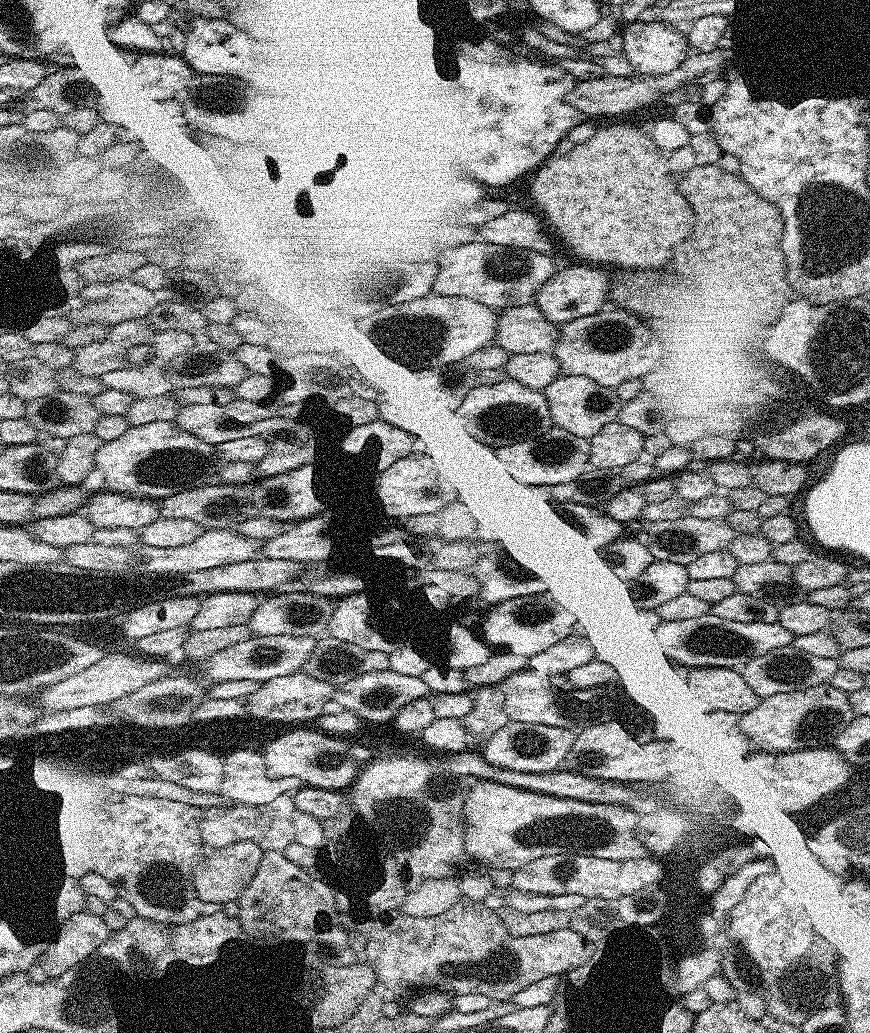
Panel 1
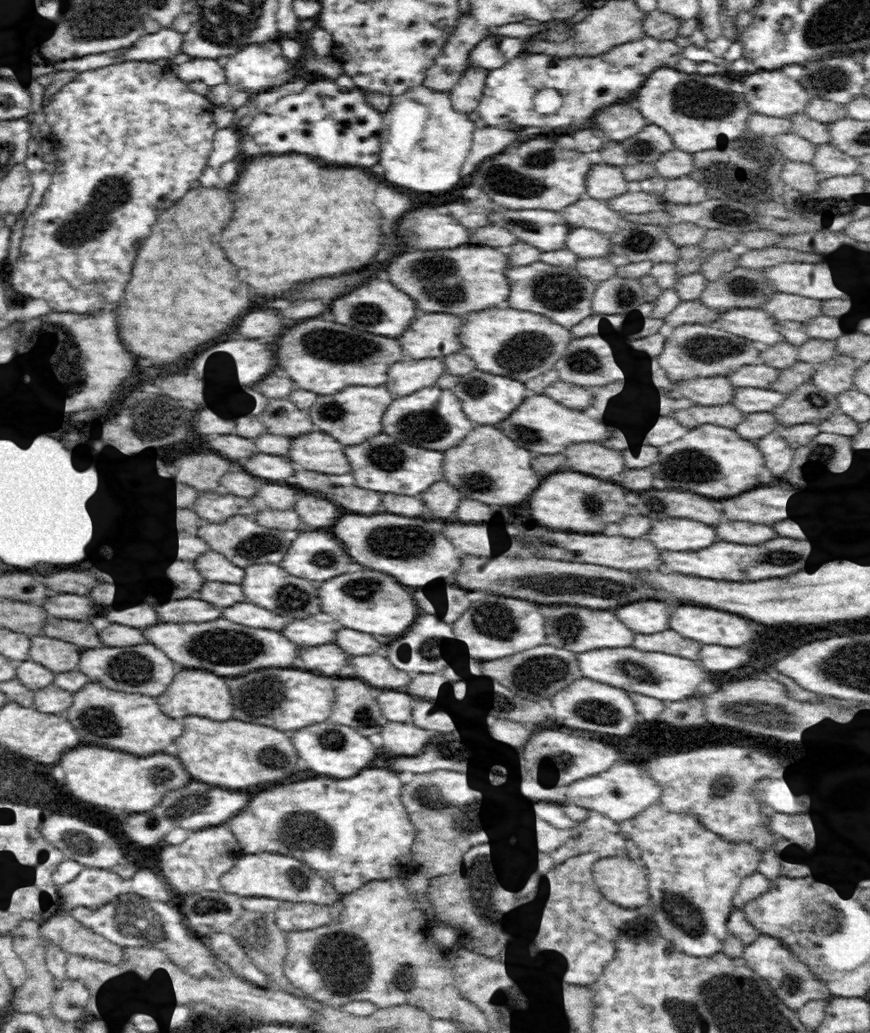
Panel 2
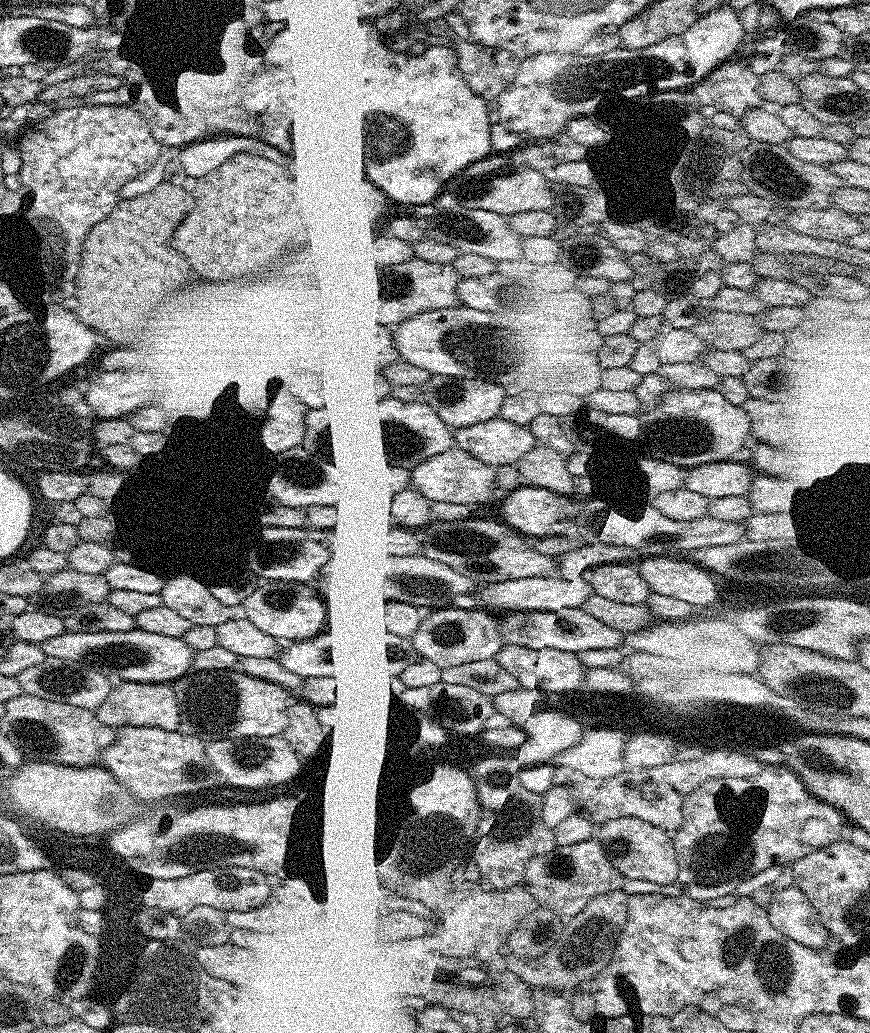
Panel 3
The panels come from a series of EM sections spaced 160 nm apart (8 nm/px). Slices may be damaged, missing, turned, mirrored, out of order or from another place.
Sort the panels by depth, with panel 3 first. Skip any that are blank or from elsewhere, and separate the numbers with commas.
3, 1, 2

